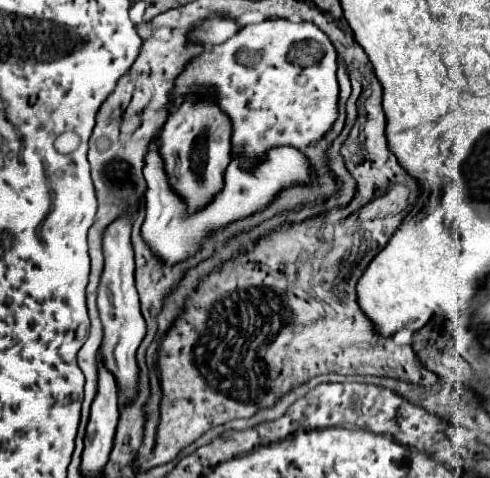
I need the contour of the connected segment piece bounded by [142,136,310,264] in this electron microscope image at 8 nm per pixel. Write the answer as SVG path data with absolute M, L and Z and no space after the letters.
M158 136L150 142L144 164L144 180L148 190L146 190L146 218L142 224L142 238L148 242L148 246L152 246L152 252L168 264L176 264L180 260L186 260L186 256L194 254L198 250L200 240L208 232L214 232L216 228L228 222L234 222L238 218L262 210L280 190L310 180L306 156L292 146L276 146L268 150L268 154L264 154L264 158L250 168L244 168L242 162L236 158L236 154L232 154L232 162L224 172L224 190L220 190L220 194L216 194L216 198L212 198L212 202L204 206L204 210L190 214L184 198L180 198L176 190L172 190L168 176L164 174L164 160L160 158L156 146L160 146Z

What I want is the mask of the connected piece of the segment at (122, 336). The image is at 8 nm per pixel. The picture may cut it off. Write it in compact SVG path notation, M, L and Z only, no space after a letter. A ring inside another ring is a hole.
M124 214L124 218L116 218L116 222L108 224L104 232L104 270L98 286L98 310L100 320L104 324L104 366L116 376L120 388L120 400L132 400L138 386L138 364L136 350L146 334L146 322L140 314L140 302L134 288L134 250L130 244L130 228L132 214Z

